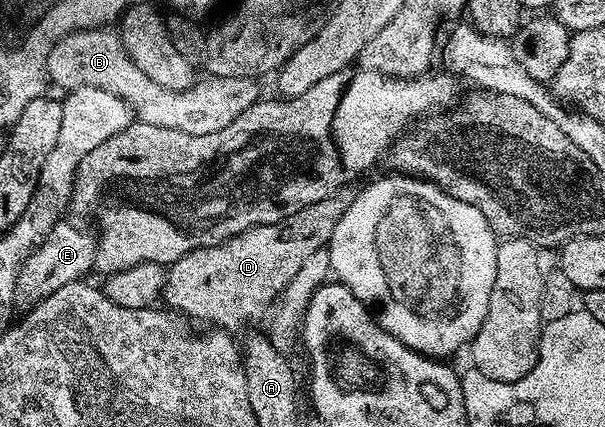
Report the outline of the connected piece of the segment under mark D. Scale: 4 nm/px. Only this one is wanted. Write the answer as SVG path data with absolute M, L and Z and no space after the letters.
M341 194L328 196L323 202L317 202L291 214L280 224L264 224L249 232L244 232L242 236L233 236L215 248L200 248L176 260L174 264L168 265L167 271L164 273L164 303L169 303L170 309L176 310L182 317L188 318L190 321L202 320L205 326L216 326L230 334L236 333L236 328L245 328L248 324L263 319L265 311L267 311L267 316L270 309L278 303L287 282L291 282L291 278L295 278L295 274L301 269L303 262L307 262L307 258L311 258L311 254L315 254L315 250L326 247L333 239L335 226L339 226L339 218L343 218L343 214L349 209L349 200L343 197L344 195Z

